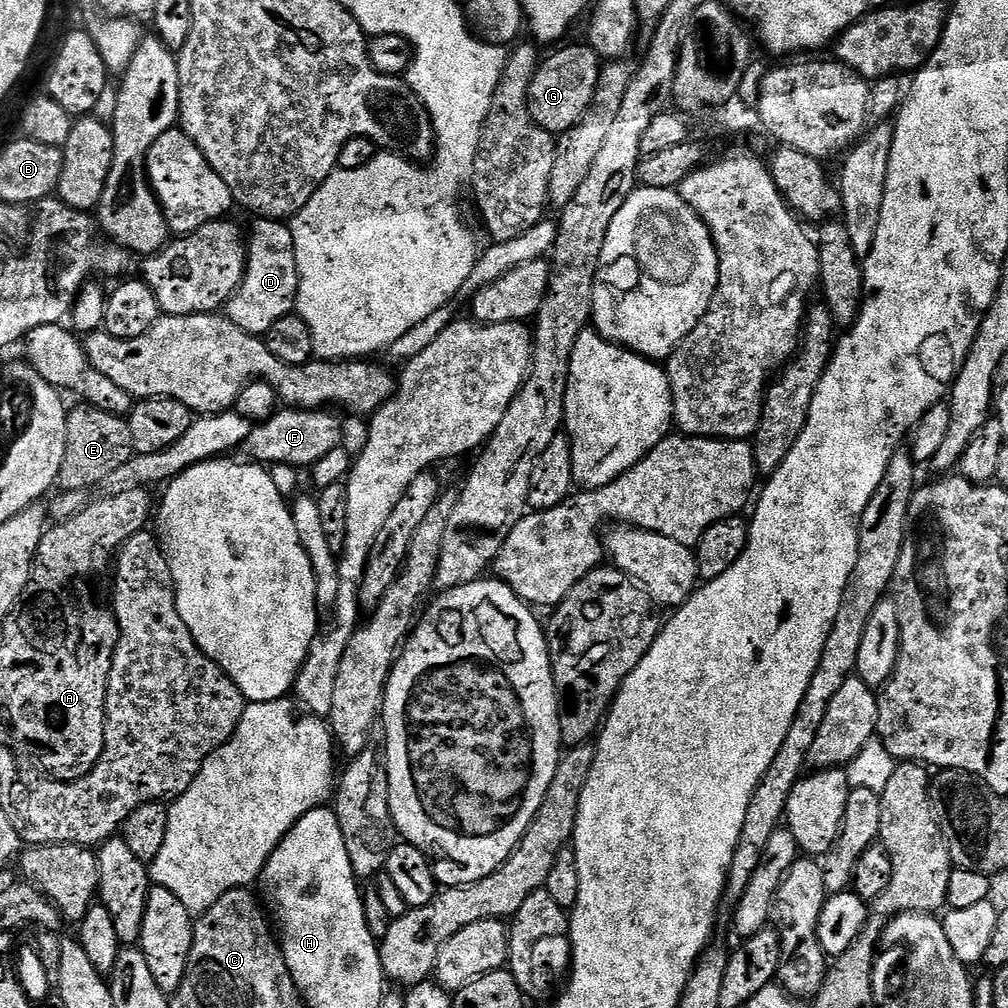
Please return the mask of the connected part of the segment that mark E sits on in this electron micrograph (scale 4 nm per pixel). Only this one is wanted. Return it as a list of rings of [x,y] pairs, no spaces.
[[[91,406],[72,408],[66,422],[66,458],[62,458],[62,470],[58,488],[60,492],[87,493],[88,488],[103,485],[118,470],[118,466],[126,466],[132,455],[130,442],[130,426],[123,416],[115,416],[106,410],[98,410]]]

